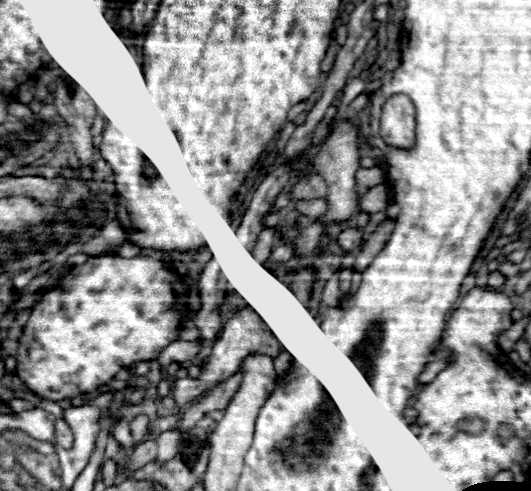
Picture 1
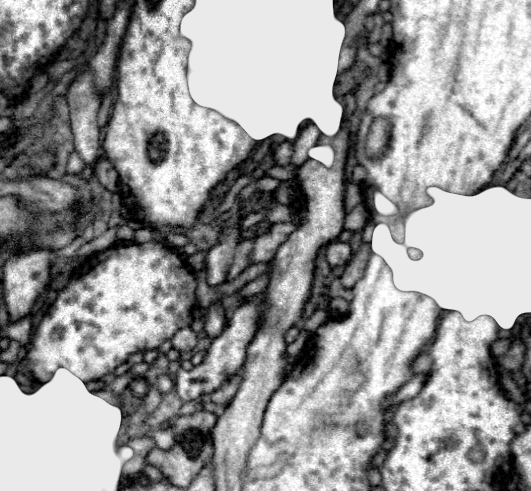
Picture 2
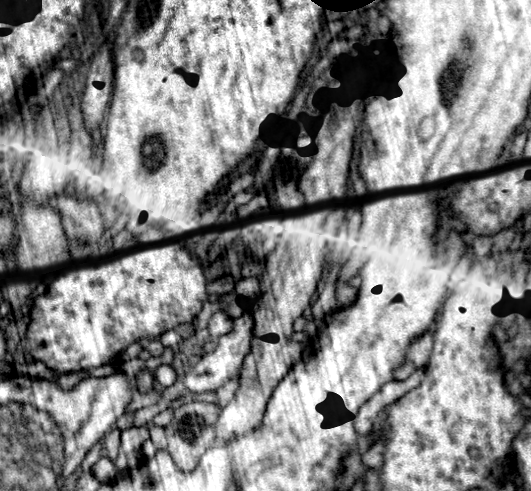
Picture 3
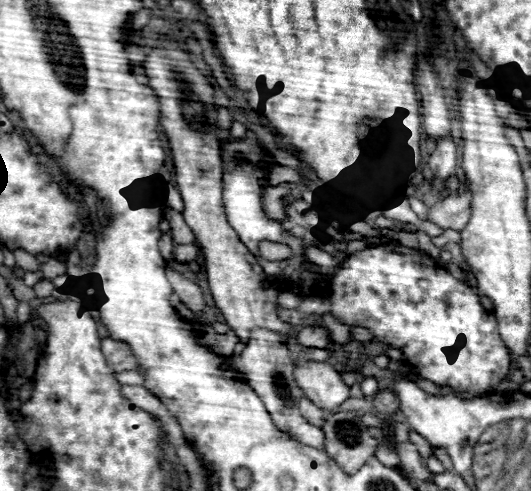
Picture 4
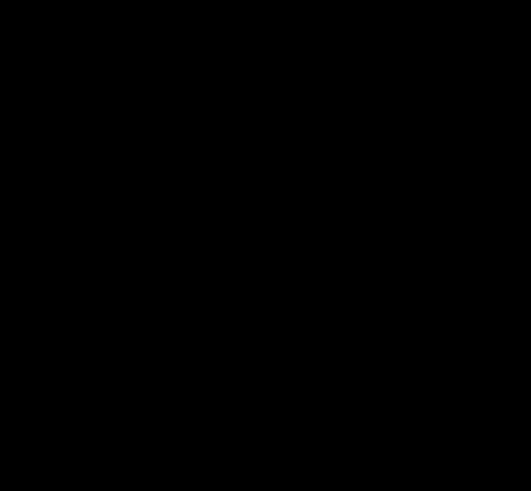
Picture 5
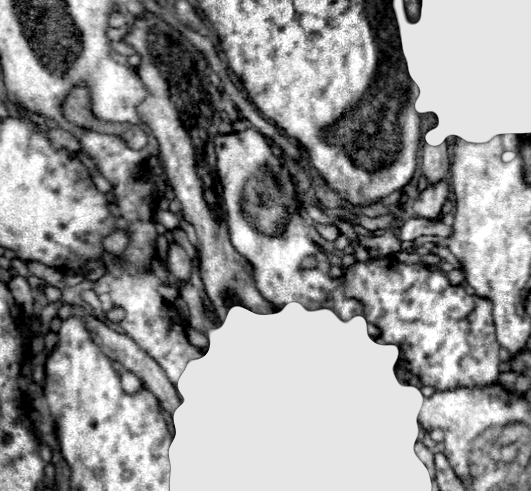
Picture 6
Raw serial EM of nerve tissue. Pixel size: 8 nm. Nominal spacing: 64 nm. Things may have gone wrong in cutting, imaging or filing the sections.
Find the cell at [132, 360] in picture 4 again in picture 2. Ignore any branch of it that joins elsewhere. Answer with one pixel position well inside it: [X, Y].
[422, 363]

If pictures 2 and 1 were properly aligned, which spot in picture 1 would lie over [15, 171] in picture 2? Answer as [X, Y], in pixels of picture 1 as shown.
[16, 175]

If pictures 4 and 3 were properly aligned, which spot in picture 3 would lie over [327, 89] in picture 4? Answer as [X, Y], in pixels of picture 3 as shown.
[198, 98]

